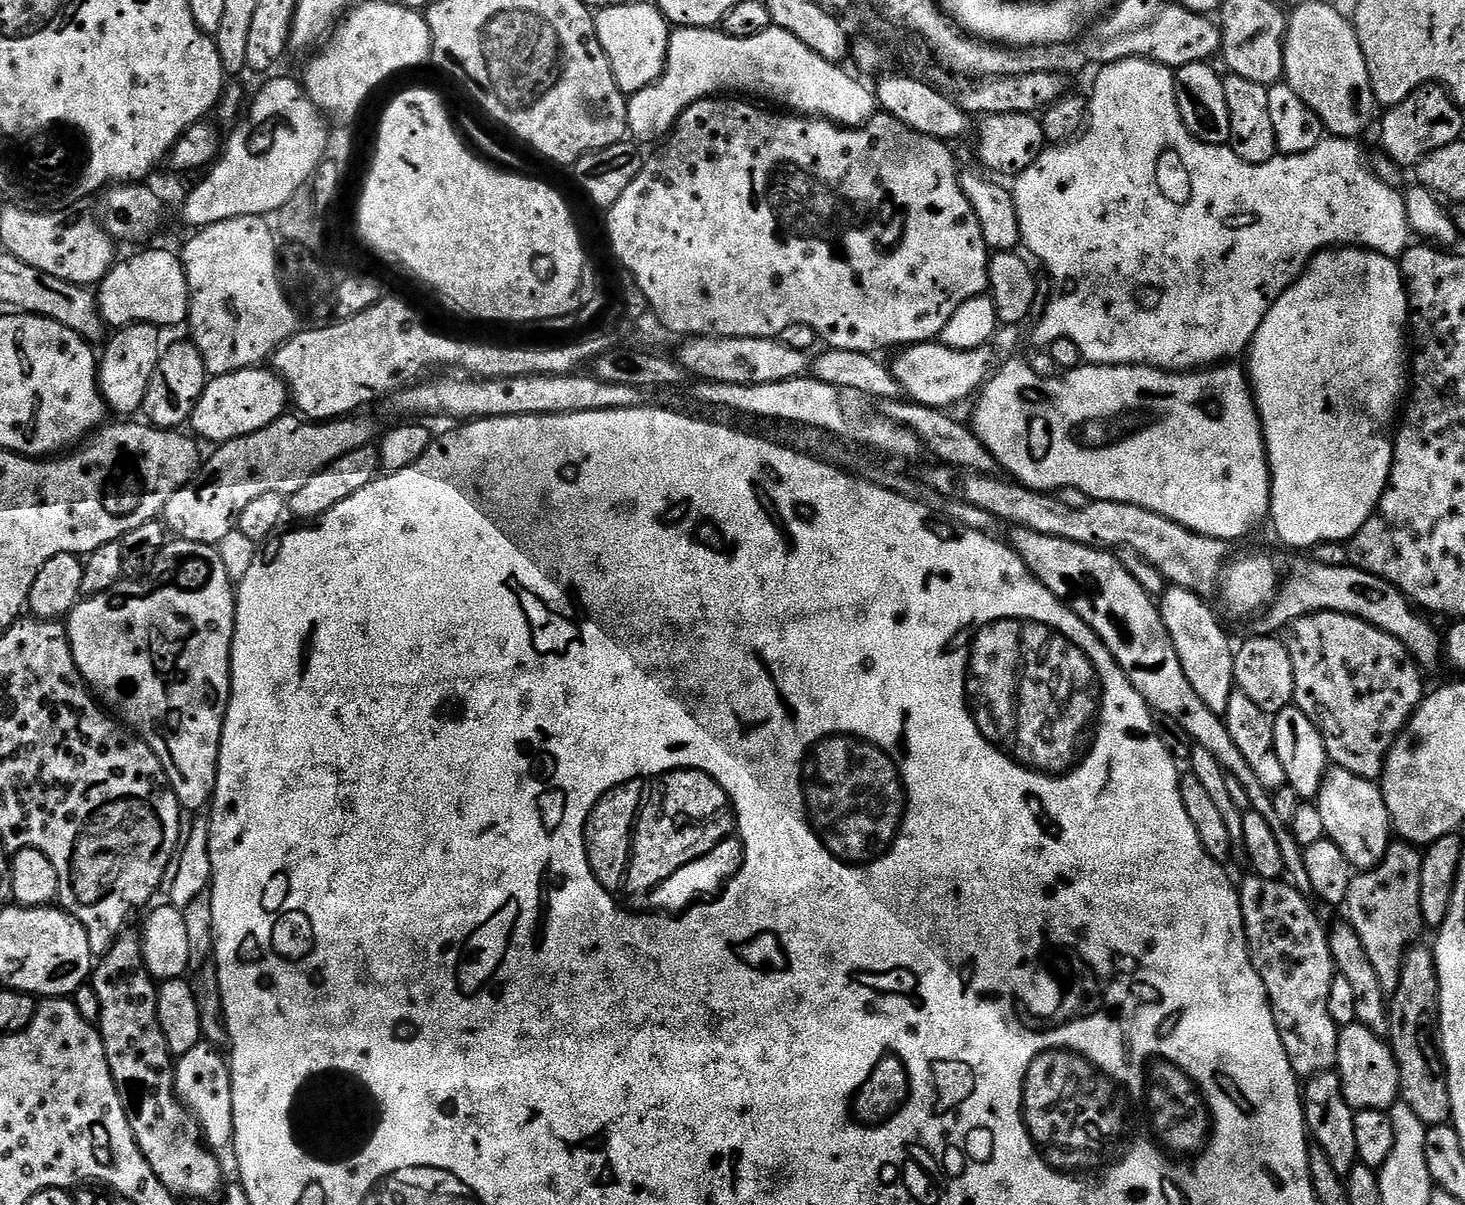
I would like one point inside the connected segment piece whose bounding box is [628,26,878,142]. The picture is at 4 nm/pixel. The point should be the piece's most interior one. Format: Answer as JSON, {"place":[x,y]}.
{"place":[702,62]}

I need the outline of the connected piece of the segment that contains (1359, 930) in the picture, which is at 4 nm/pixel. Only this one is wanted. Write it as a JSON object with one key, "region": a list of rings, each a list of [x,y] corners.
{"region":[[[1407,842],[1389,844],[1382,862],[1353,875],[1350,890],[1346,890],[1343,911],[1348,911],[1346,923],[1362,938],[1366,954],[1378,974],[1378,982],[1385,994],[1396,991],[1402,974],[1402,962],[1408,949],[1417,943],[1420,928],[1425,927],[1420,909],[1422,886],[1422,856]]]}

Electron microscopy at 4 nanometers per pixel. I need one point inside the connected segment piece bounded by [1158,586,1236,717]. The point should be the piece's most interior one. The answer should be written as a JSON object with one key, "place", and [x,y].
{"place":[1203,648]}

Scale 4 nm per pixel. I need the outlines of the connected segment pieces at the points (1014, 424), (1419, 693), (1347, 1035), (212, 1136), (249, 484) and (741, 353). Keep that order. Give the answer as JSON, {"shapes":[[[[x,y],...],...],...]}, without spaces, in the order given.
{"shapes":[[[[1008,358],[1003,361],[1004,365],[1000,368],[1000,373],[993,375],[991,379],[985,383],[982,391],[979,393],[978,399],[975,401],[976,413],[970,419],[970,427],[976,436],[982,442],[982,446],[986,446],[986,450],[990,450],[990,454],[995,458],[997,465],[1001,469],[1004,468],[1009,477],[1015,480],[1018,484],[1024,484],[1028,488],[1033,488],[1036,492],[1050,492],[1055,493],[1062,488],[1073,488],[1080,490],[1088,496],[1089,501],[1093,500],[1109,500],[1110,502],[1122,502],[1123,504],[1133,504],[1134,506],[1142,506],[1151,512],[1162,514],[1166,518],[1170,518],[1174,522],[1178,522],[1183,528],[1189,528],[1191,532],[1197,532],[1203,536],[1210,538],[1218,538],[1219,540],[1227,540],[1235,542],[1243,538],[1247,532],[1252,532],[1260,523],[1267,521],[1270,516],[1270,509],[1272,507],[1272,473],[1268,471],[1268,451],[1264,445],[1264,431],[1260,425],[1260,415],[1256,409],[1256,399],[1252,396],[1252,385],[1248,383],[1248,378],[1243,367],[1240,368],[1239,363],[1224,362],[1219,366],[1209,367],[1207,370],[1193,370],[1191,372],[1164,372],[1160,368],[1147,368],[1144,364],[1089,364],[1085,363],[1079,368],[1067,369],[1063,374],[1057,374],[1046,378],[1045,380],[1038,374],[1034,374],[1031,363],[1027,359],[1016,360],[1017,358]]],[[[1316,612],[1312,616],[1303,616],[1294,622],[1290,622],[1284,627],[1282,639],[1286,650],[1290,650],[1290,662],[1294,665],[1295,707],[1300,708],[1302,714],[1306,714],[1306,718],[1310,718],[1310,722],[1314,722],[1314,726],[1318,726],[1318,734],[1322,734],[1322,742],[1328,751],[1329,761],[1335,767],[1350,770],[1350,774],[1358,774],[1358,778],[1379,781],[1380,777],[1384,775],[1384,759],[1387,758],[1388,752],[1394,746],[1396,739],[1399,738],[1400,731],[1408,725],[1408,720],[1416,713],[1417,706],[1426,695],[1424,680],[1420,677],[1421,665],[1413,660],[1411,654],[1406,650],[1406,646],[1402,646],[1402,642],[1398,642],[1398,638],[1378,631],[1377,628],[1370,626],[1365,620],[1358,619],[1357,616],[1334,614],[1333,612]]],[[[1345,1024],[1340,1028],[1336,1068],[1342,1094],[1356,1112],[1378,1110],[1388,1112],[1400,1100],[1400,1071],[1387,1039],[1375,1036],[1361,1024]]],[[[201,1042],[194,1046],[194,1050],[186,1050],[175,1061],[176,1070],[176,1096],[180,1103],[192,1113],[197,1126],[200,1127],[200,1135],[205,1144],[211,1151],[220,1154],[223,1148],[227,1149],[232,1142],[234,1134],[234,1094],[232,1093],[232,1069],[229,1061],[220,1053],[219,1047],[213,1046],[207,1042]]],[[[296,414],[278,416],[274,422],[261,426],[257,432],[246,432],[233,440],[223,441],[217,447],[220,449],[209,460],[207,457],[203,461],[192,481],[179,488],[170,502],[166,502],[162,513],[163,523],[173,537],[218,546],[237,527],[242,510],[246,510],[250,502],[262,498],[262,494],[278,494],[285,498],[293,496],[302,490],[302,486],[306,486],[306,482],[310,482],[310,478],[314,478],[314,474],[326,470],[326,466],[350,454],[350,450],[362,450],[362,446],[373,443],[377,436],[375,422],[367,420],[364,414],[327,422],[309,422]]],[[[694,336],[683,341],[679,364],[696,380],[730,382],[734,386],[758,386],[766,382],[786,382],[805,375],[810,368],[808,352],[790,350],[779,338],[767,336]]]]}

